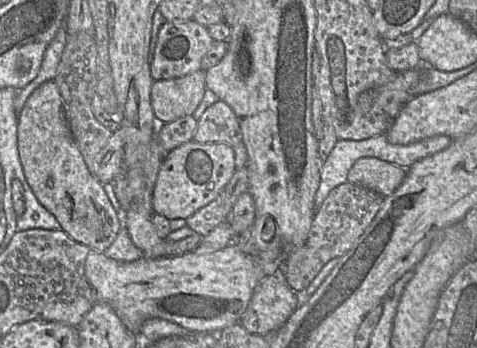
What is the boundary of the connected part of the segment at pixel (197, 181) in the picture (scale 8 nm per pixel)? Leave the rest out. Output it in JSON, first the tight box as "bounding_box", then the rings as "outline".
{"bounding_box":[152,140,236,219],"outline":[[[195,140],[186,142],[167,152],[160,167],[152,193],[154,213],[171,219],[187,219],[196,211],[214,200],[236,171],[234,147],[226,143],[200,143]]]}

